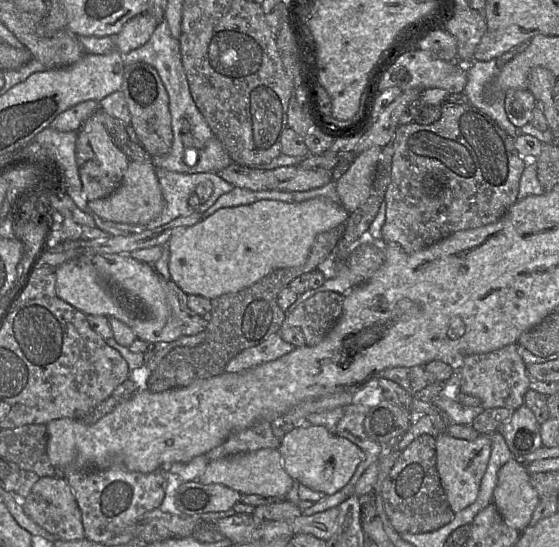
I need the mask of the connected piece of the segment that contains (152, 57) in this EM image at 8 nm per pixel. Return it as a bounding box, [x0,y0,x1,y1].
[123,20,214,174]

